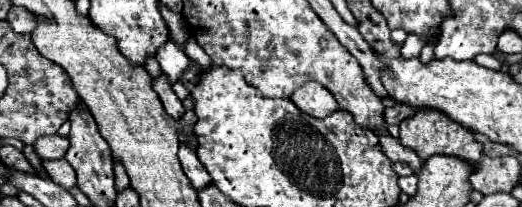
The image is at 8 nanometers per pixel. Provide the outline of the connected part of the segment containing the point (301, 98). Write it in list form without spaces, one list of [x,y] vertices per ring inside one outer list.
[[[309,82],[297,88],[291,94],[291,102],[295,102],[295,106],[301,112],[315,116],[315,118],[325,118],[337,110],[337,102],[333,94],[327,88],[319,86],[317,82]]]

